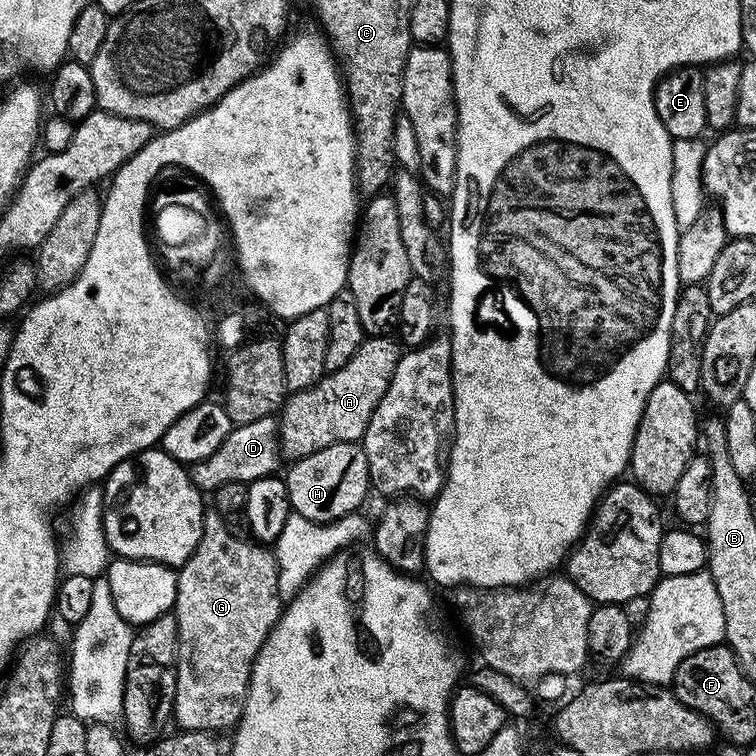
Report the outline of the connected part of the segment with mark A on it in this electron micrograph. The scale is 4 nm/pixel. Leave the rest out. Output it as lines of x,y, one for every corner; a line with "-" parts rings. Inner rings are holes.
391,335
369,336
358,346
358,354
342,366
342,370
324,375
312,388
291,393
284,401
284,407
278,413
280,429
280,450
289,461
295,462
322,450
331,444
355,444
363,441
366,426
370,426
370,418
374,418
374,410
378,402
382,402
382,394
386,394
386,386
390,386
390,378
394,378
394,366
400,361
402,348

